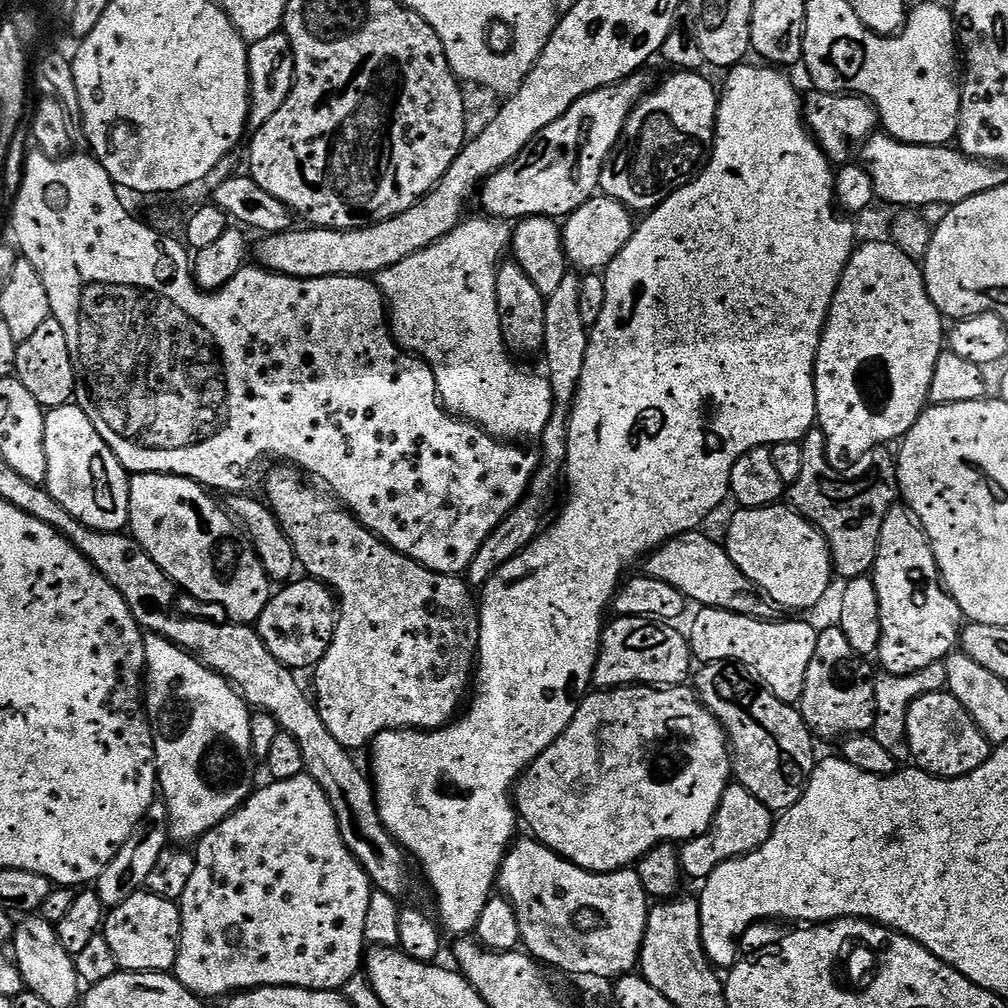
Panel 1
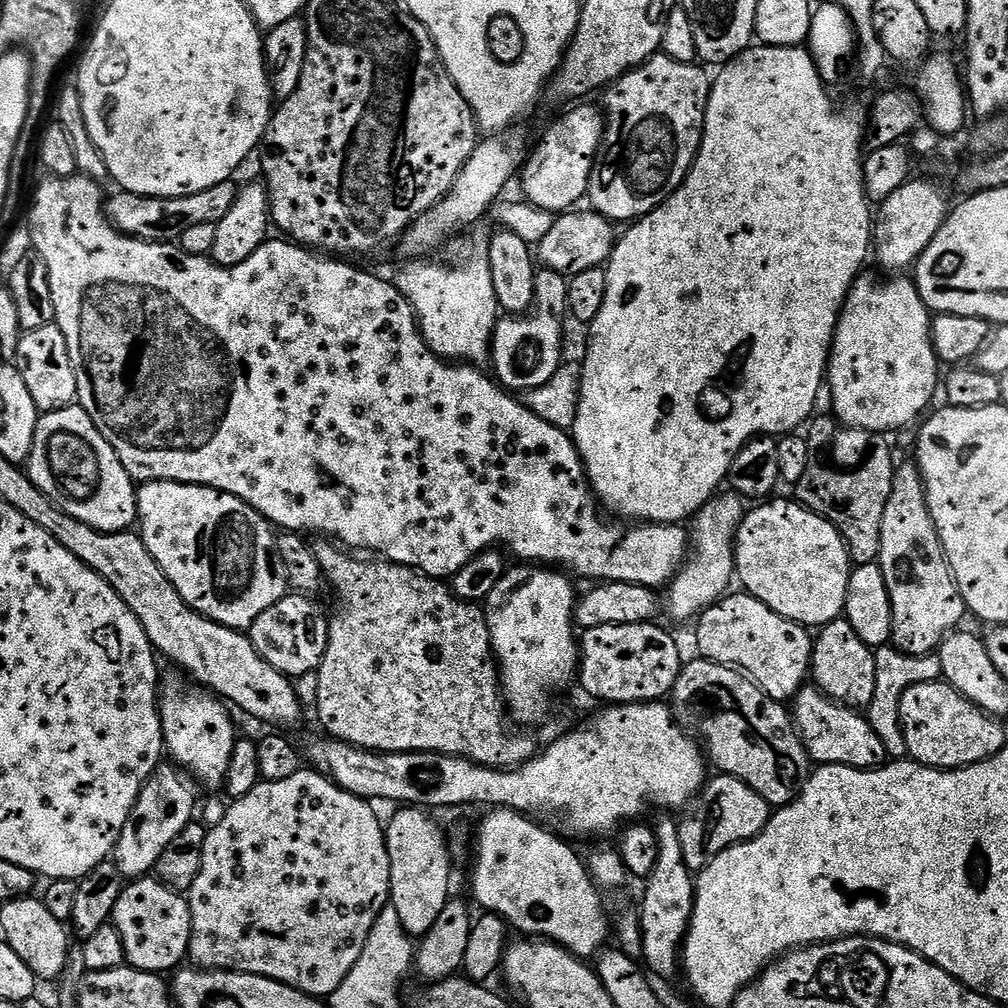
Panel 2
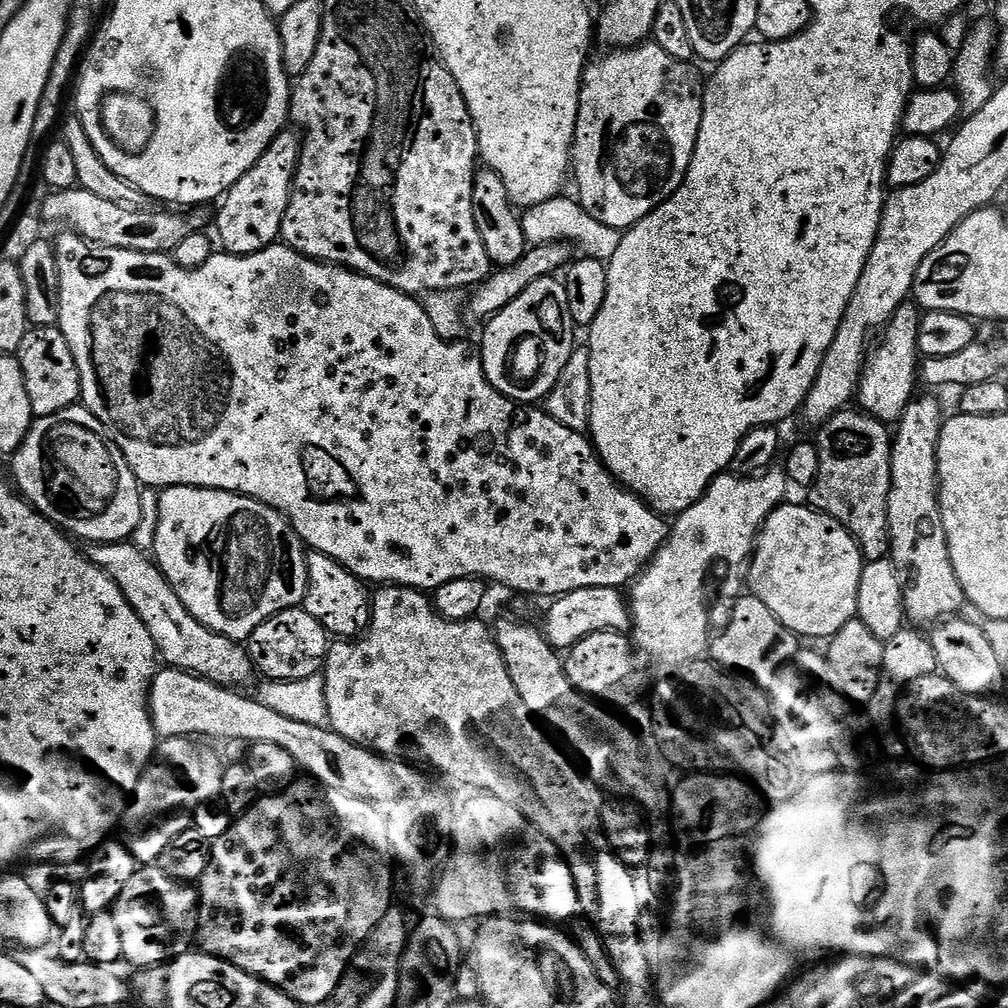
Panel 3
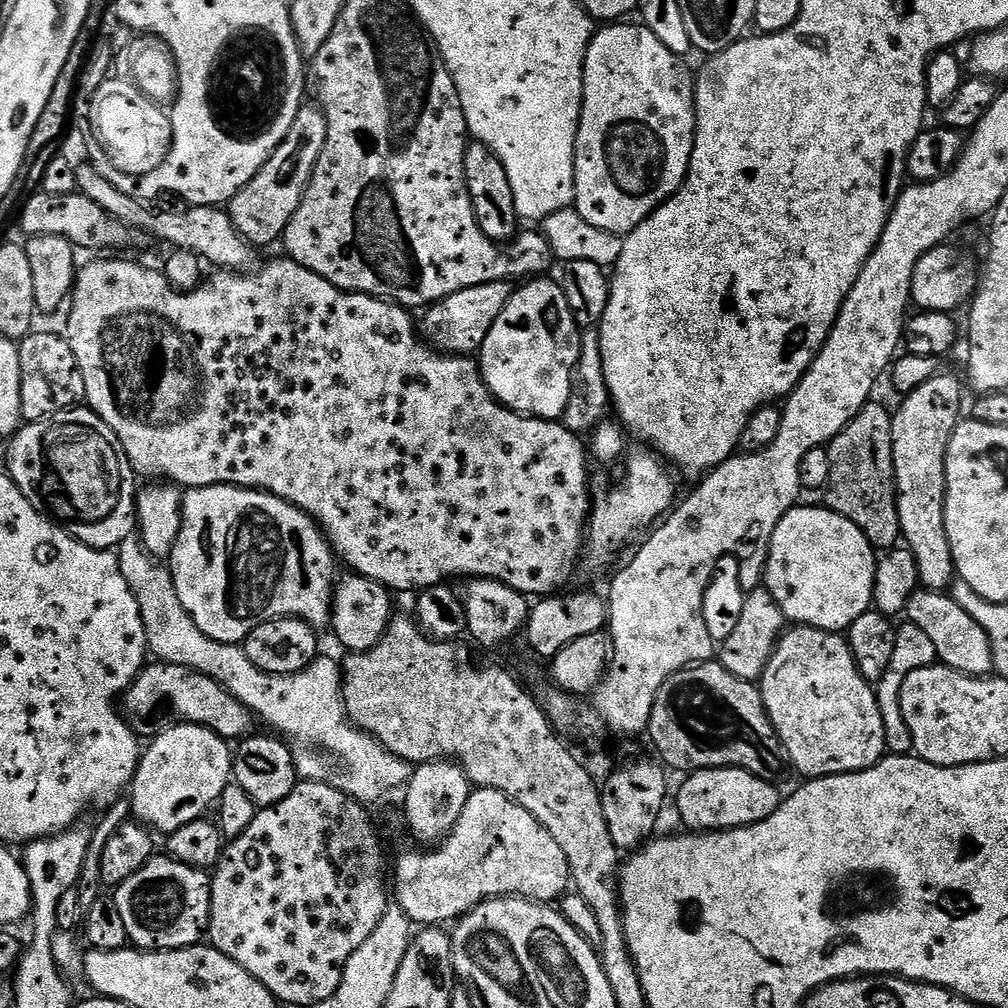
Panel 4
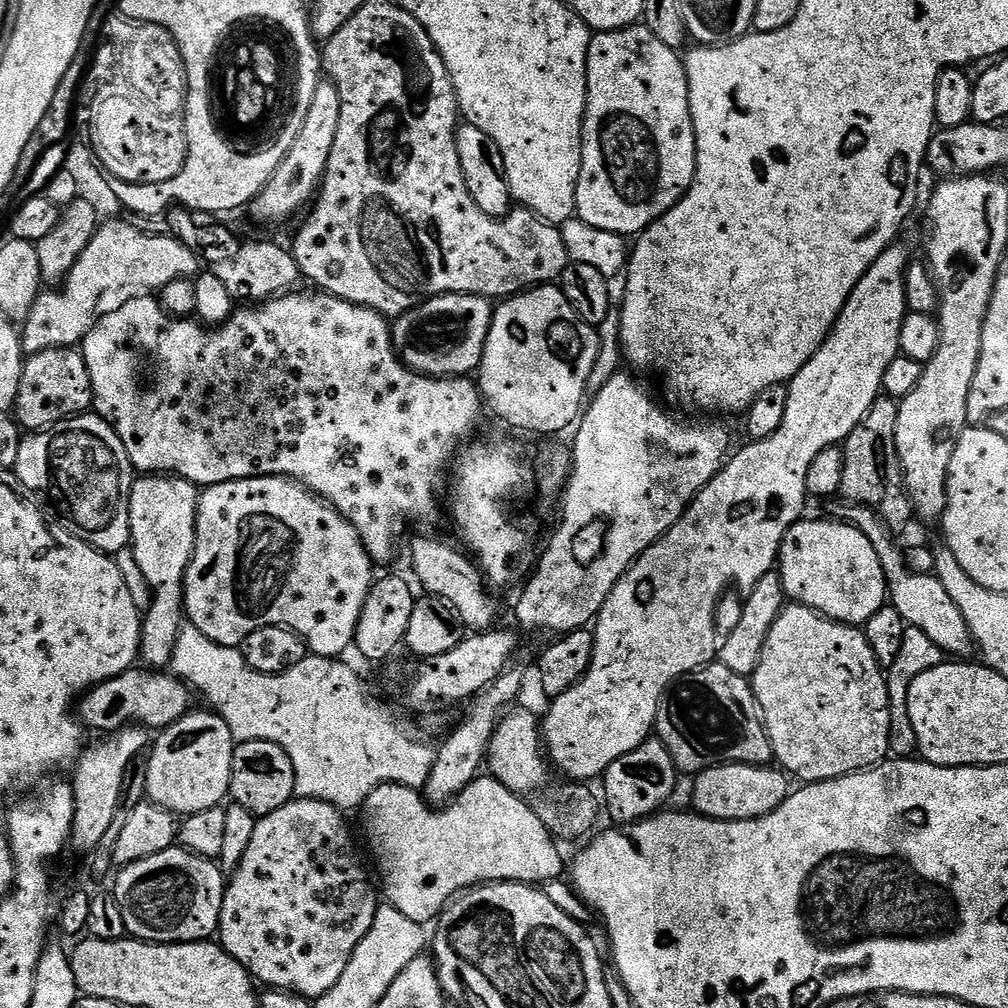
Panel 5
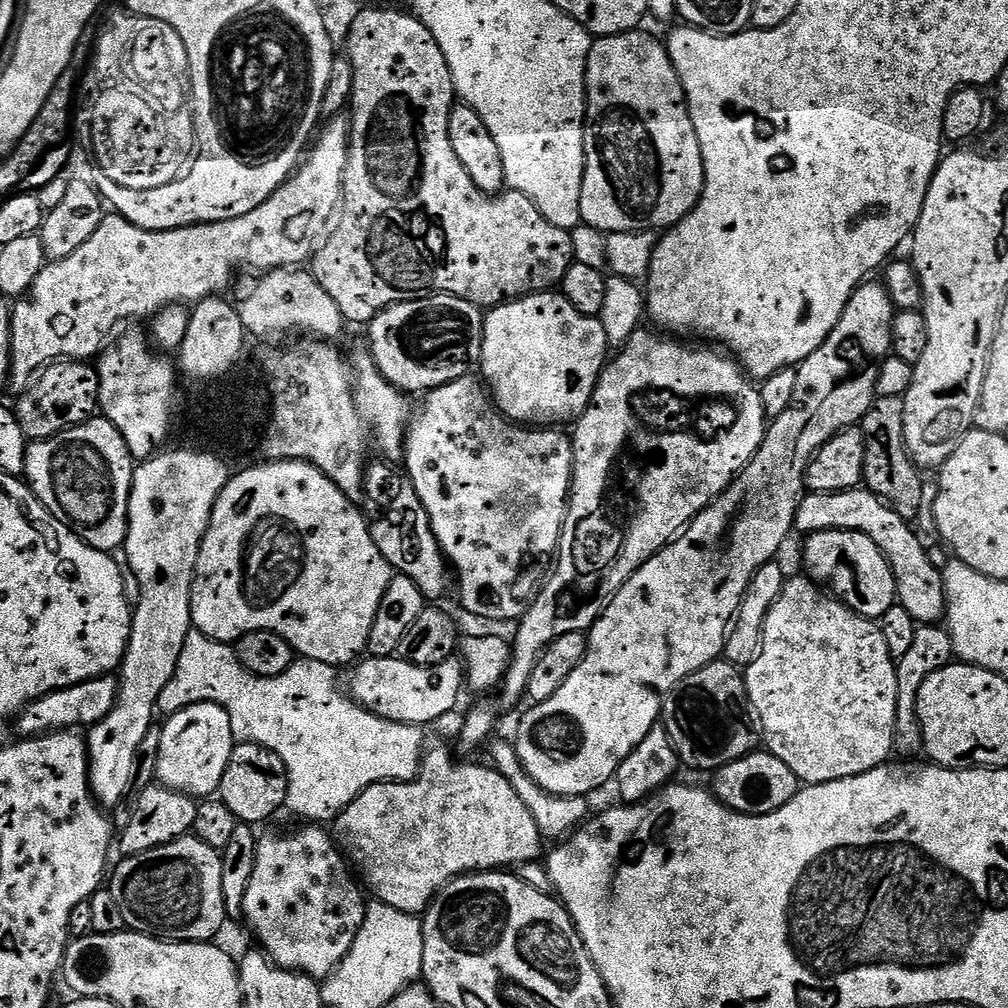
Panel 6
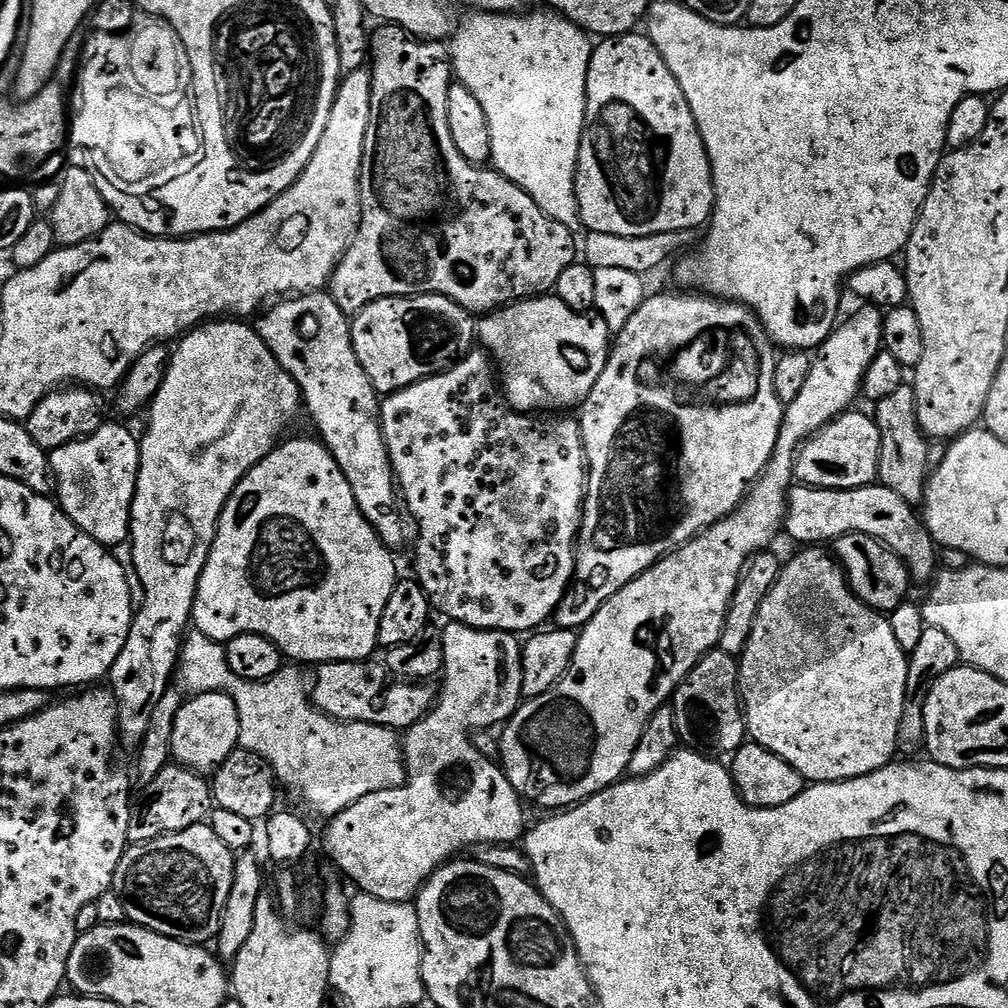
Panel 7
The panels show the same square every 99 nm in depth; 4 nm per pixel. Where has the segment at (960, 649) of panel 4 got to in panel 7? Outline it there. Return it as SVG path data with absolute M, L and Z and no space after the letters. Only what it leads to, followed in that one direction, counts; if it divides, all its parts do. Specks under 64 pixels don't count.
M877 482L866 488L834 490L796 486L788 493L788 511L784 513L783 531L800 546L824 546L848 532L872 536L889 548L908 568L913 581L927 585L938 571L938 545L928 532L913 505L907 504L894 490Z

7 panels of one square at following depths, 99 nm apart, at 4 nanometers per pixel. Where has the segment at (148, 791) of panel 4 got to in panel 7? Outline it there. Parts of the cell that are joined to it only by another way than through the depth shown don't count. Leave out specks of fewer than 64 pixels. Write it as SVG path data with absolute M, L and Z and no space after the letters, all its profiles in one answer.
M207 692L185 699L172 735L172 760L181 768L201 774L215 773L230 758L240 742L238 710L236 704L224 692Z

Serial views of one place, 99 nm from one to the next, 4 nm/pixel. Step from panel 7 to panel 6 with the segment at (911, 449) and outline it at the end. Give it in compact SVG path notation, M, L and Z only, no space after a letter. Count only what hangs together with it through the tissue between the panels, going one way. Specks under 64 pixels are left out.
M877 396L863 418L862 431L866 446L863 483L867 491L886 501L903 520L915 521L921 509L921 469L916 467L904 441L903 399Z

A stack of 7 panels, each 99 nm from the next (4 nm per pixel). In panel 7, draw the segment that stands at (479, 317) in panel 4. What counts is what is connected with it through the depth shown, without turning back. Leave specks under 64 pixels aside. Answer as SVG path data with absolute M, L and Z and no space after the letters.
M387 296L366 305L361 312L351 317L350 323L354 354L358 354L358 362L362 370L366 370L366 378L370 378L378 394L400 392L419 380L449 372L470 355L478 344L478 324L473 313L445 296Z

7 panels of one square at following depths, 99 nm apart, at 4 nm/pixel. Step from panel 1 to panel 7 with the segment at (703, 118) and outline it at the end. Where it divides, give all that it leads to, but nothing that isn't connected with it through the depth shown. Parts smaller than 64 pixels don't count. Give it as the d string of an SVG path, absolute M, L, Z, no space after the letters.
M625 34L604 38L593 47L592 61L588 67L586 78L586 118L584 119L584 133L580 139L580 153L576 167L576 201L580 207L581 225L589 233L601 232L638 238L639 236L666 234L668 231L690 231L703 229L712 218L712 207L716 201L714 182L712 181L712 167L710 158L706 154L706 146L702 142L702 134L698 130L698 122L694 122L694 114L690 110L690 102L686 102L686 94L682 94L682 86L678 86L678 78L670 74L670 66L658 54L658 46L646 34Z

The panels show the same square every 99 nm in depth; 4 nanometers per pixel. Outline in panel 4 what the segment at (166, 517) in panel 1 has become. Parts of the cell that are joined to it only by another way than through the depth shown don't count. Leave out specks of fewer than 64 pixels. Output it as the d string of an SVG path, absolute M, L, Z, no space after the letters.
M215 484L209 488L189 488L183 493L180 509L182 510L182 522L172 547L170 571L174 590L178 590L178 598L182 602L182 606L191 614L193 622L198 626L198 630L202 630L202 634L206 634L223 644L243 645L249 634L258 626L271 620L281 620L283 616L297 616L317 630L329 627L332 618L332 598L338 583L338 571L336 572L338 557L333 552L320 525L312 517L304 513L298 506L294 506L282 498L251 488L237 488L235 484Z

